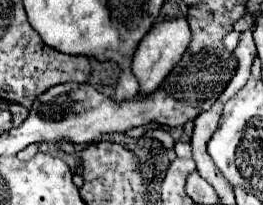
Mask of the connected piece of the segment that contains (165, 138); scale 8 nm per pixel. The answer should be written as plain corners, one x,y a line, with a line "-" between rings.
161,126
157,128
151,128
149,129
145,135
148,135
148,137
152,137
153,139
157,139
164,145
164,147
168,149
173,149
175,145
175,141
172,138
172,136
164,130

